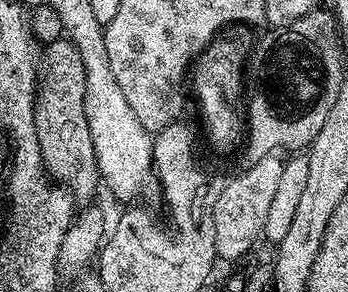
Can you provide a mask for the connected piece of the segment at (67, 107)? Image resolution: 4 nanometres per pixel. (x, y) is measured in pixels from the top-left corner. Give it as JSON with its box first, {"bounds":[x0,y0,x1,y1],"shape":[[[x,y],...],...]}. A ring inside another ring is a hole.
{"bounds":[34,37,100,204],"shape":[[[65,37],[52,40],[41,52],[34,120],[36,121],[36,137],[40,145],[40,157],[44,161],[46,172],[50,174],[51,179],[65,185],[79,204],[89,204],[93,200],[90,198],[97,193],[98,187],[100,188],[100,176],[94,160],[92,133],[88,129],[88,117],[84,111],[84,61],[80,61],[80,53],[76,45],[72,45]]]}

